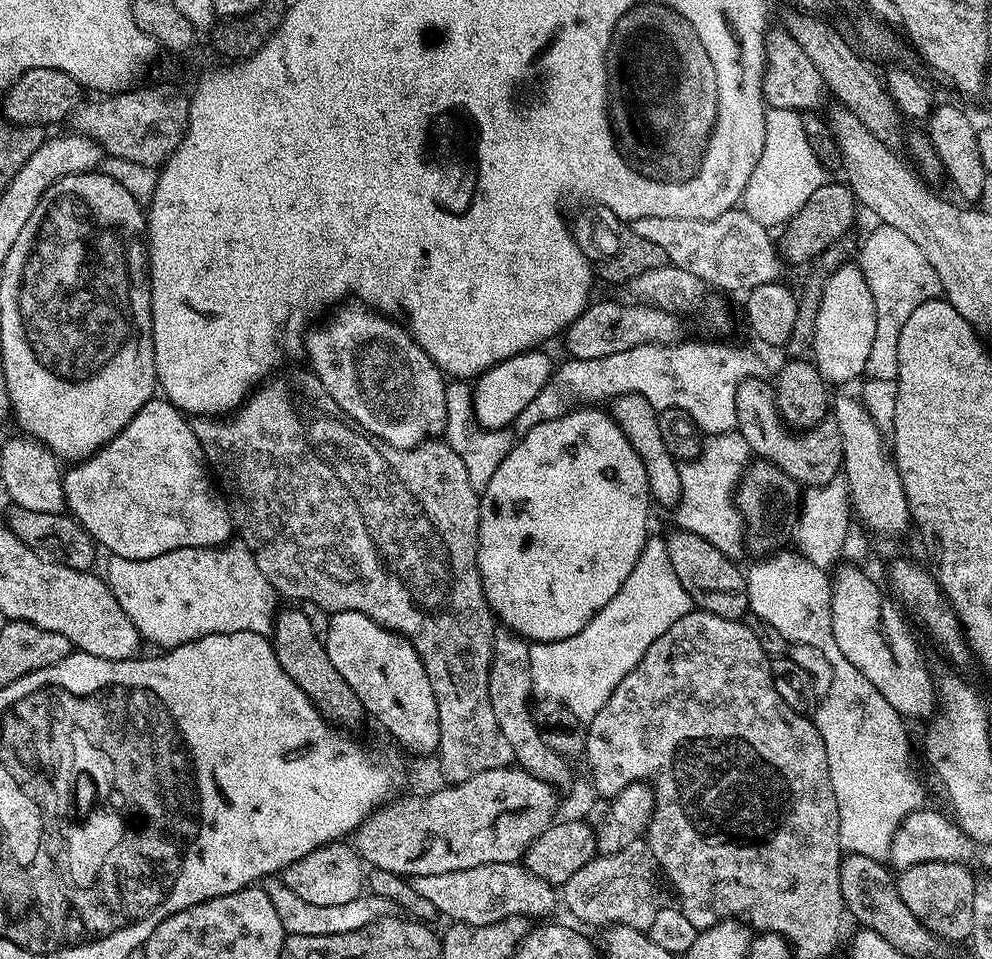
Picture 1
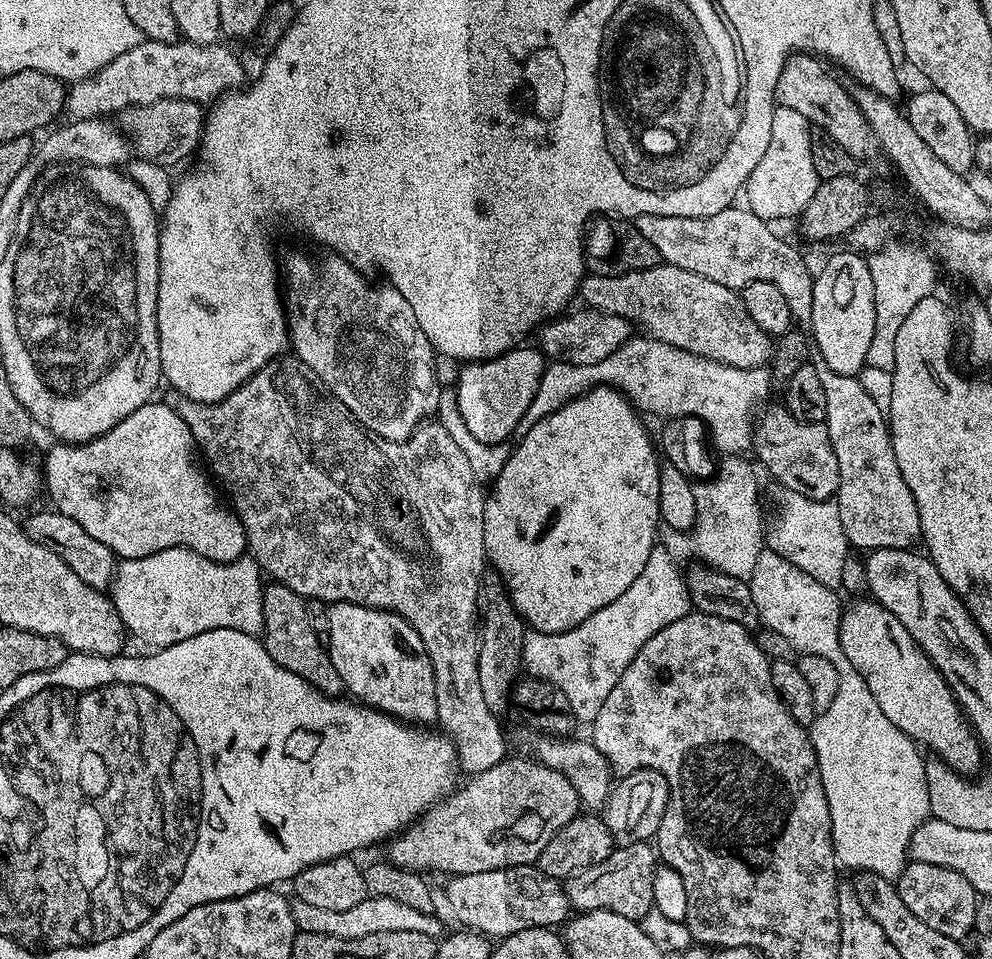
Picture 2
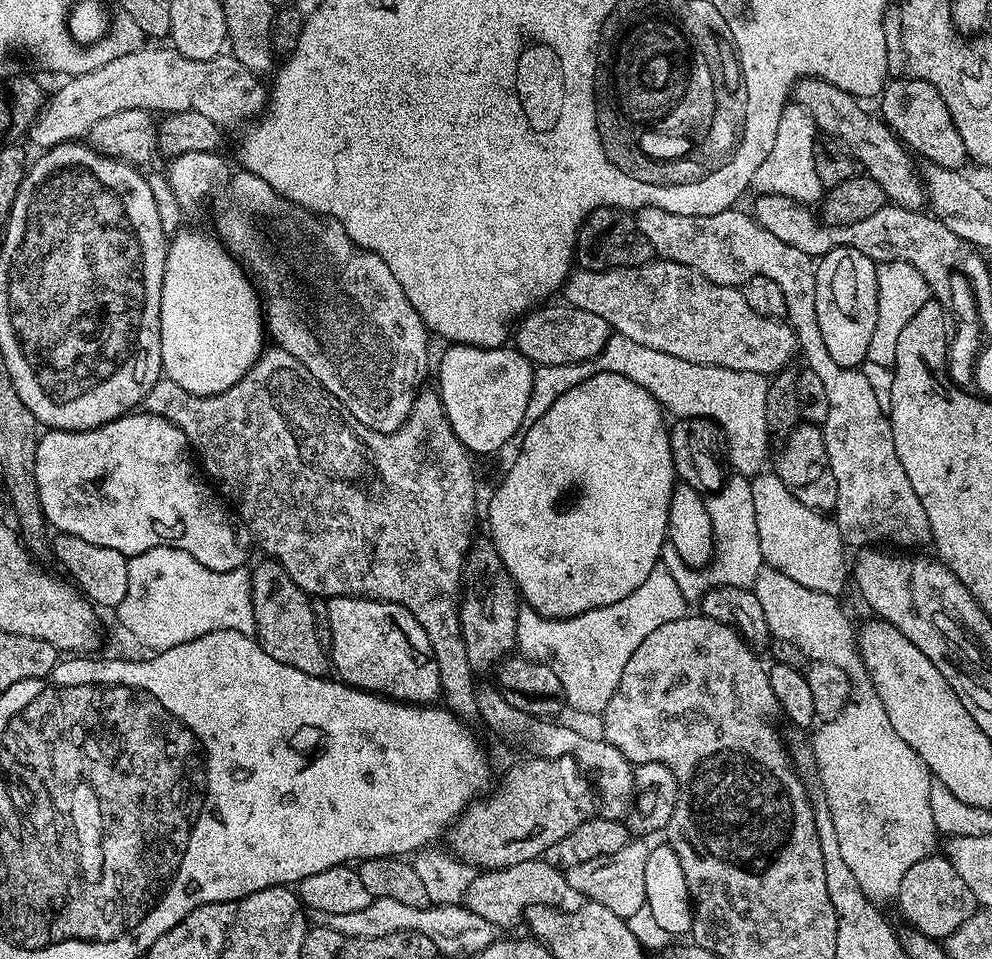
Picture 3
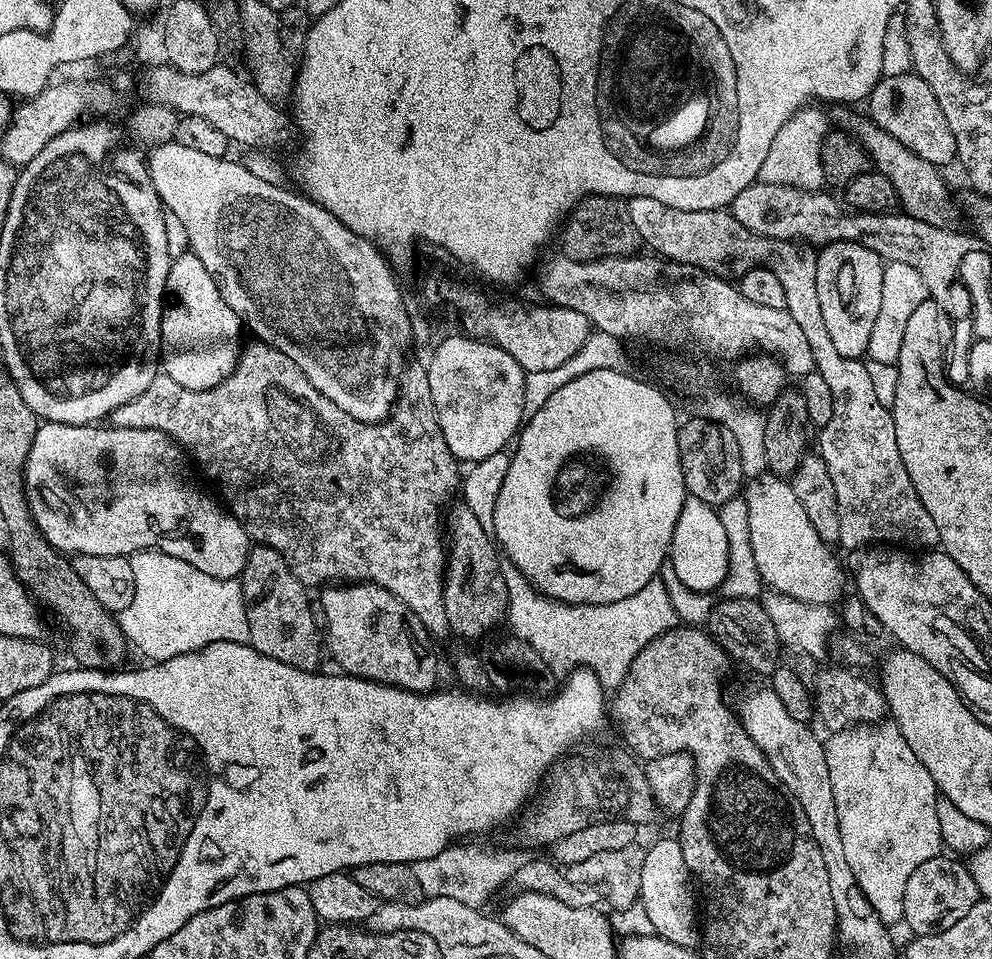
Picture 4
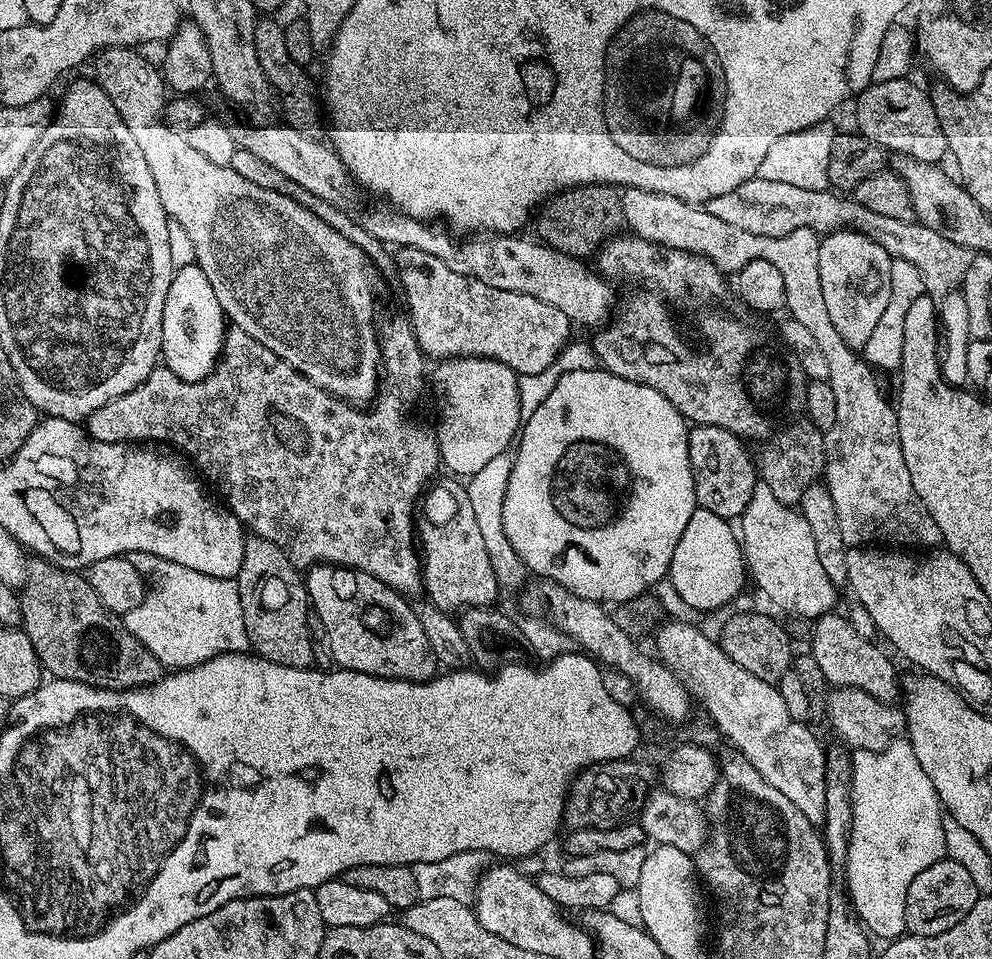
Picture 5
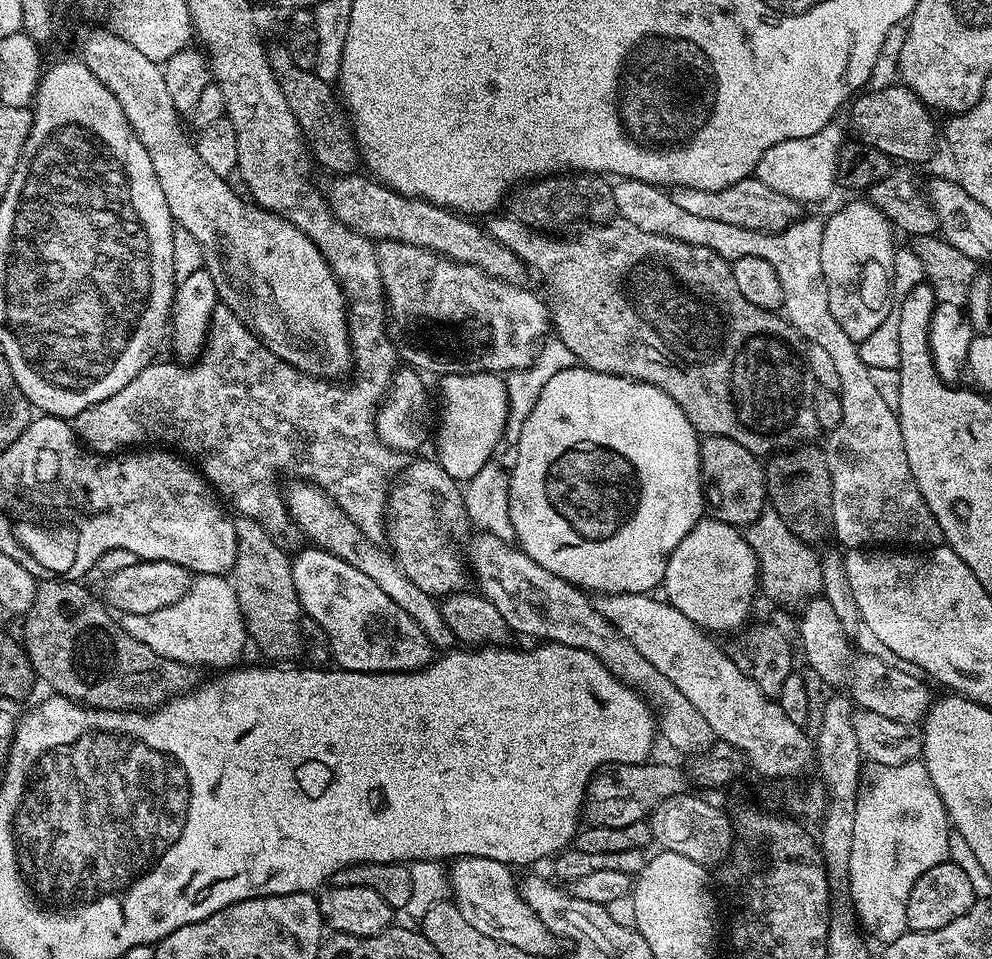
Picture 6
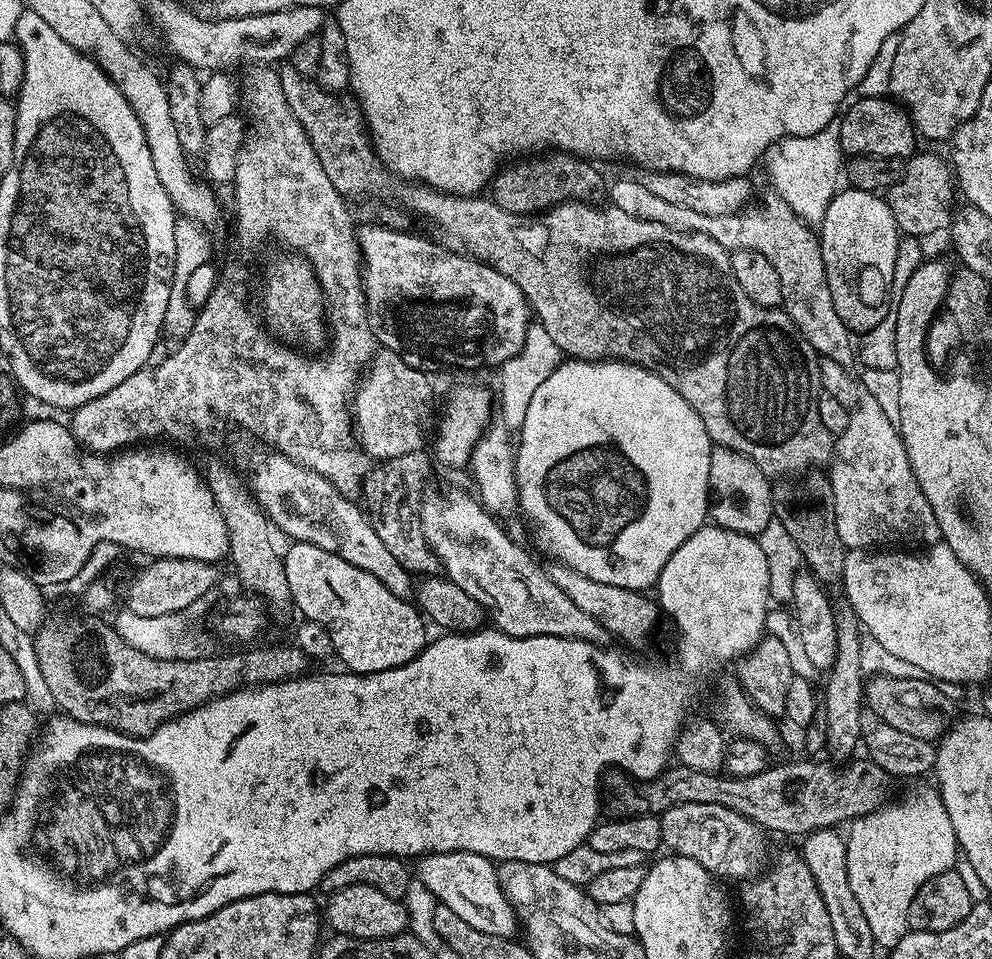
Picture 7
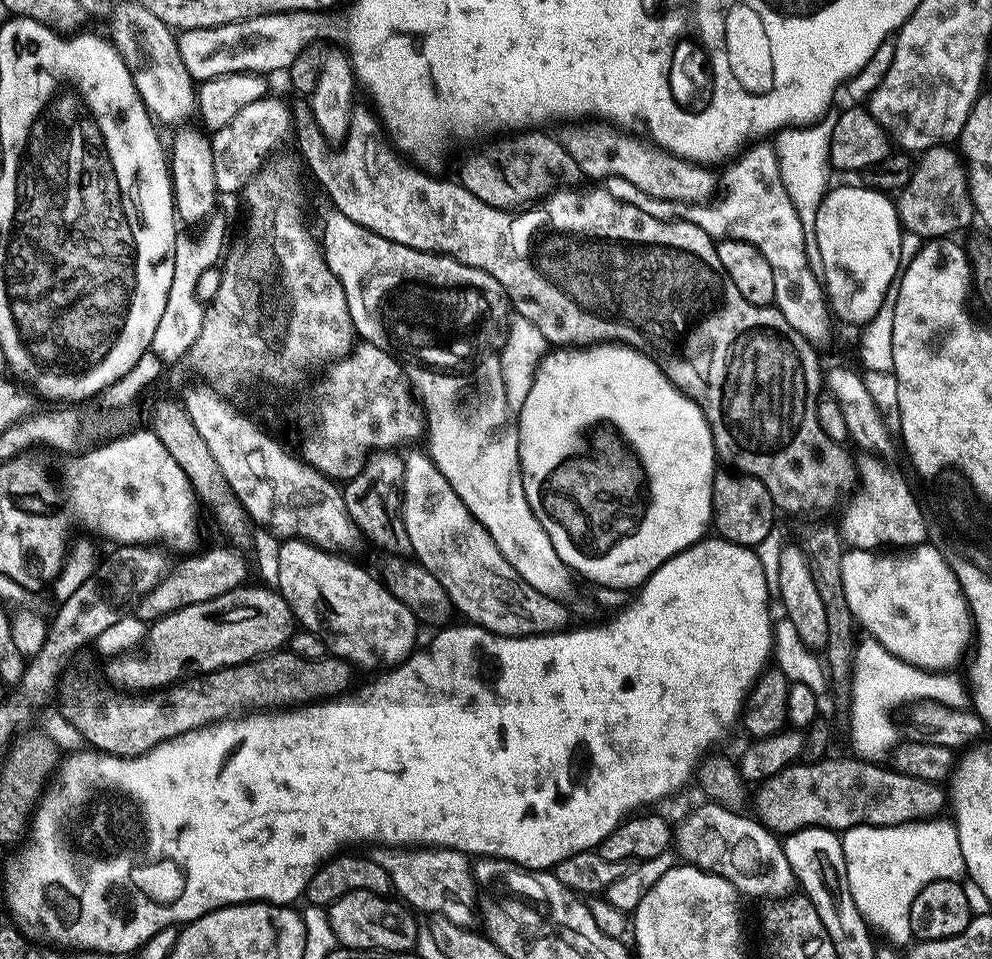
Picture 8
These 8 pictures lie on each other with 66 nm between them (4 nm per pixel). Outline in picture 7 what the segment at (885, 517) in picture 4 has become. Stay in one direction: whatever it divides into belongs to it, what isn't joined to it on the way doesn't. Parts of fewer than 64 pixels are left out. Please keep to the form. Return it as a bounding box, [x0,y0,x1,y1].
[610,178,941,549]

